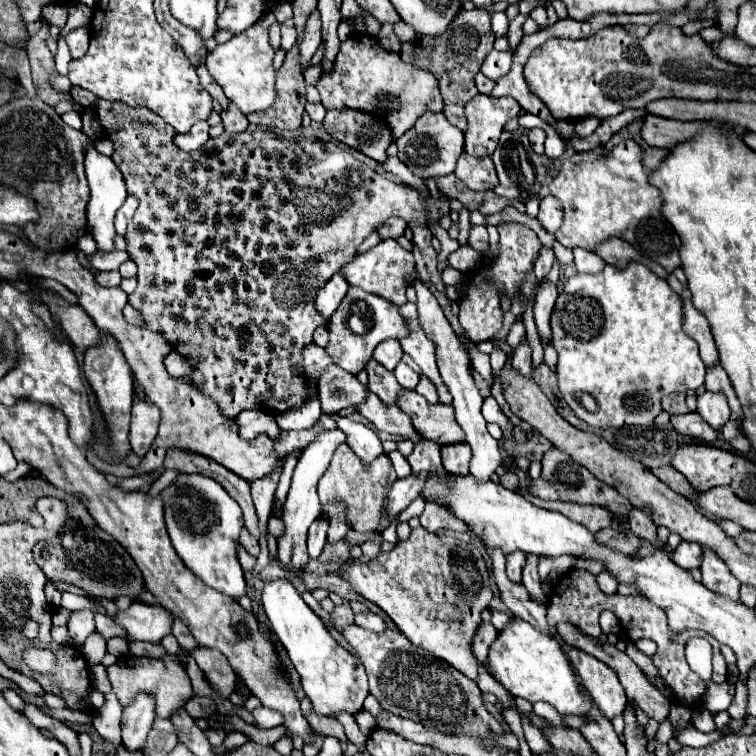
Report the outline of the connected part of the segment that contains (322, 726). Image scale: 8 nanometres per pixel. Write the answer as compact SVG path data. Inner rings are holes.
M304 697L302 699L302 715L306 717L306 721L310 723L310 727L316 731L316 733L322 733L322 735L332 735L340 741L346 739L344 735L344 727L342 723L336 719L336 717L326 717L326 715L318 715L312 707L312 703Z

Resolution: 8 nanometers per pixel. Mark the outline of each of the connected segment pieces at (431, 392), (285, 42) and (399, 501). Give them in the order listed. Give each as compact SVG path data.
M422 377L422 379L420 379L420 383L416 385L416 391L418 391L420 395L424 395L430 403L436 403L436 401L438 401L436 387L434 387L434 383L432 383L428 377Z
M286 19L282 23L282 47L288 51L296 43L296 37L298 37L298 33L296 33L294 19Z
M418 471L418 473L412 473L410 477L406 479L398 479L390 491L388 491L388 505L386 505L386 511L392 519L398 517L400 511L404 511L412 499L420 497L422 489L424 489L424 481L428 479L428 471Z

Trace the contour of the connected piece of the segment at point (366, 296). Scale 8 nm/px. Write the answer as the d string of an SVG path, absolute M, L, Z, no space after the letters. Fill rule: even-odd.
M350 287L346 297L328 321L328 333L328 355L334 359L338 367L356 375L372 359L372 351L378 343L382 343L384 339L400 339L400 335L408 335L408 327L404 327L404 321L400 321L398 305L388 303L386 299L380 299L372 293L366 293L360 287Z

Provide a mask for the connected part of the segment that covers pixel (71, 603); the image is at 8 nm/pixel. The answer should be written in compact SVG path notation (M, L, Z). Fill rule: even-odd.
M64 592L62 593L60 606L70 611L88 609L88 598L71 592Z

